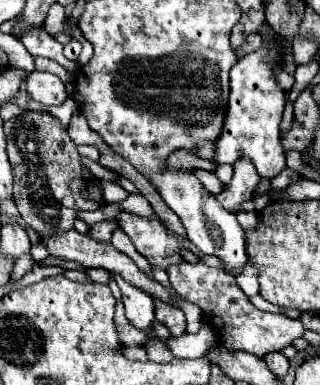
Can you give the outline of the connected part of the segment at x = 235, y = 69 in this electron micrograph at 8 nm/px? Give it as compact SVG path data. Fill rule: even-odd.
M261 33L261 37L263 37L261 49L245 55L231 67L229 105L225 125L215 141L213 163L219 167L223 163L249 157L255 163L261 177L275 177L287 167L279 133L279 123L285 109L285 91L279 87L275 79L275 70L283 65L283 55L273 33L269 35Z

